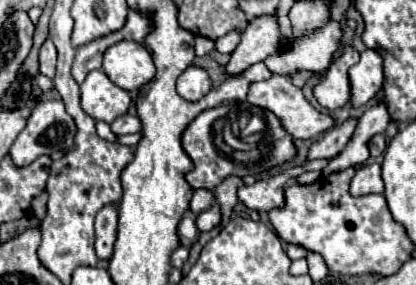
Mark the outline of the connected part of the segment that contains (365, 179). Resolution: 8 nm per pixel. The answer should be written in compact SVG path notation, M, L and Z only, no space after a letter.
M377 163L365 165L355 171L355 177L351 179L349 193L353 197L369 195L369 193L383 193L383 179L381 179L381 167Z

